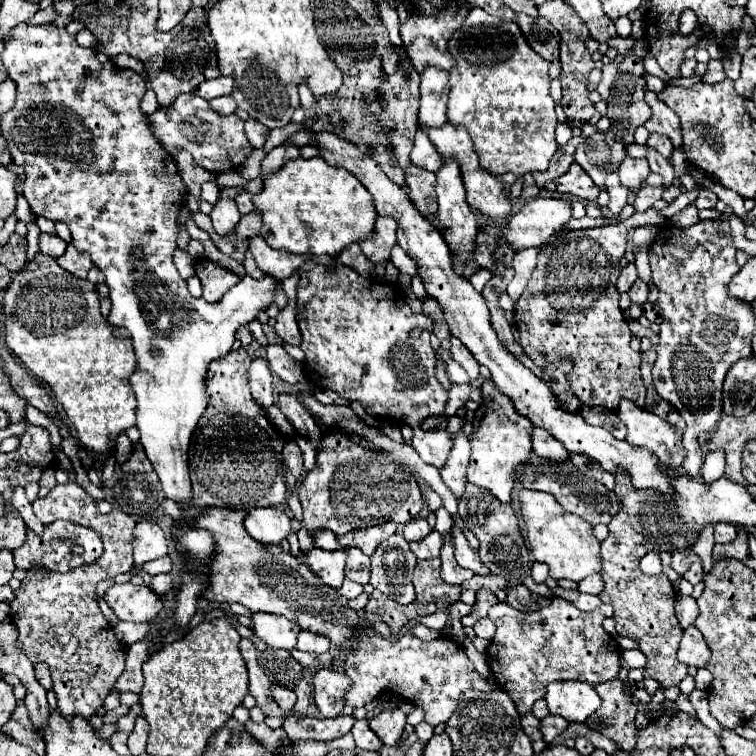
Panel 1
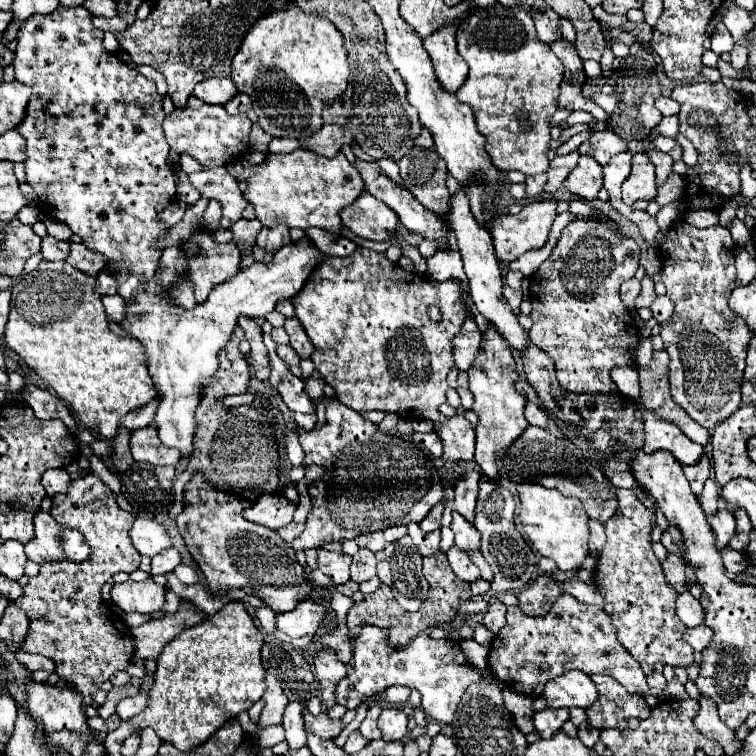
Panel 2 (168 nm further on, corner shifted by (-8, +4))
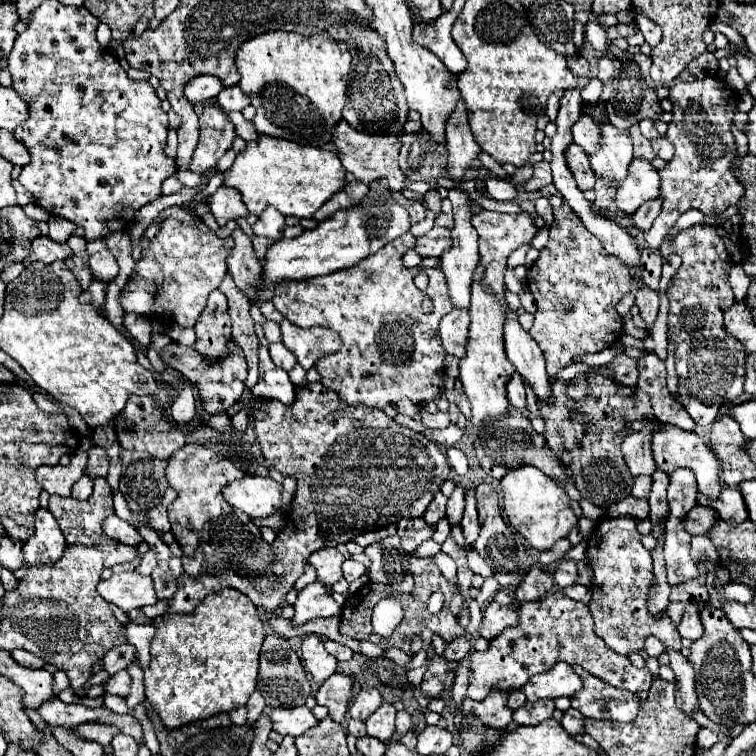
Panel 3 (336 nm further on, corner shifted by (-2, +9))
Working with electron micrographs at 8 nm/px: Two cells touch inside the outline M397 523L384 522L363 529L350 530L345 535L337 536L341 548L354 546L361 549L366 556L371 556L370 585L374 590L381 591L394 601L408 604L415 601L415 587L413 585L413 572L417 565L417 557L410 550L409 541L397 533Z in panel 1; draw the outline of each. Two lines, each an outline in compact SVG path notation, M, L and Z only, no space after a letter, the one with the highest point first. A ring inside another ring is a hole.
M388 521L363 529L350 530L345 535L337 536L337 541L341 548L354 546L361 549L364 555L371 556L382 541L391 537L393 533L397 533L396 528L397 523Z
M393 533L391 537L382 541L373 555L371 555L370 585L374 590L381 591L394 601L408 604L415 601L415 587L413 585L413 572L417 565L417 557L410 550L409 541L400 533Z

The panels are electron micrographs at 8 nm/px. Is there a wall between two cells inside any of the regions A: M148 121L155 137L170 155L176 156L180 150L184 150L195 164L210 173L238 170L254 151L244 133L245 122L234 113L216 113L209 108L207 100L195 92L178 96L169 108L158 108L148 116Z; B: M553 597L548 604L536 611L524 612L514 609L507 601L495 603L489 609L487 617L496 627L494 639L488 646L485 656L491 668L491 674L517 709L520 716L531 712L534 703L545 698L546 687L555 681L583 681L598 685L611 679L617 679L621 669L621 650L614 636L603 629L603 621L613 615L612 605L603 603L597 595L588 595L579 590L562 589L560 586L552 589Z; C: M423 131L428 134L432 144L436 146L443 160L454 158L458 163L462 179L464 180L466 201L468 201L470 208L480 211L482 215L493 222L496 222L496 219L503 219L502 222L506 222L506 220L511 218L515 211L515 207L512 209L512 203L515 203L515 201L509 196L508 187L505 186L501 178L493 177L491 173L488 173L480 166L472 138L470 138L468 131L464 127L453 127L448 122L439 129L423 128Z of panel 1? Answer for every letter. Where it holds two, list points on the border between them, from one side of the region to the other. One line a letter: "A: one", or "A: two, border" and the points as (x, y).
A: one
B: two, border (553, 596), (562, 596), (584, 611), (593, 610), (602, 603)
C: one

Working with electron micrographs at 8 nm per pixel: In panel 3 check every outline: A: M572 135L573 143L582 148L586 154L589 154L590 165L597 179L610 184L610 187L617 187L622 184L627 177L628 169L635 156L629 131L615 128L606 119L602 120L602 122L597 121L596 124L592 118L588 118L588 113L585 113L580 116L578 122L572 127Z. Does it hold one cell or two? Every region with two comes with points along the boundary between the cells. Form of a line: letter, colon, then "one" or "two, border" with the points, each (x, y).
A: two, border (600, 122), (600, 146), (597, 151), (589, 155)

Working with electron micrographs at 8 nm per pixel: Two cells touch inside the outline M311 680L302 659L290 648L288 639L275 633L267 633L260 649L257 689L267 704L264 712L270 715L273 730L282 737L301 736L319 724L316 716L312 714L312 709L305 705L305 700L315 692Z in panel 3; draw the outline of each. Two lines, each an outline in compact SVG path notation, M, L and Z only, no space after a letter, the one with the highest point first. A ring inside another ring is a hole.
M267 633L260 649L257 677L257 689L262 693L267 707L296 708L305 705L305 700L315 692L311 680L302 659L290 648L288 639Z
M306 705L296 708L265 707L265 713L270 715L273 730L282 737L285 735L301 736L319 724L318 719L312 714L312 709Z

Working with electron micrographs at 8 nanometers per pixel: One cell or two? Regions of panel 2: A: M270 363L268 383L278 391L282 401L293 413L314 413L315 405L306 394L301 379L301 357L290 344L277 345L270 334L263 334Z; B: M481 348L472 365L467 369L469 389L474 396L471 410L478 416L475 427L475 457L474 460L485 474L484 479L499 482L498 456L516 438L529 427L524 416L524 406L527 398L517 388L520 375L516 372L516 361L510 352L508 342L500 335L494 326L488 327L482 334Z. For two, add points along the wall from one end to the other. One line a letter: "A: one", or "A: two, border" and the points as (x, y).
A: two, border (277, 345), (276, 355), (290, 372), (300, 378)
B: one

